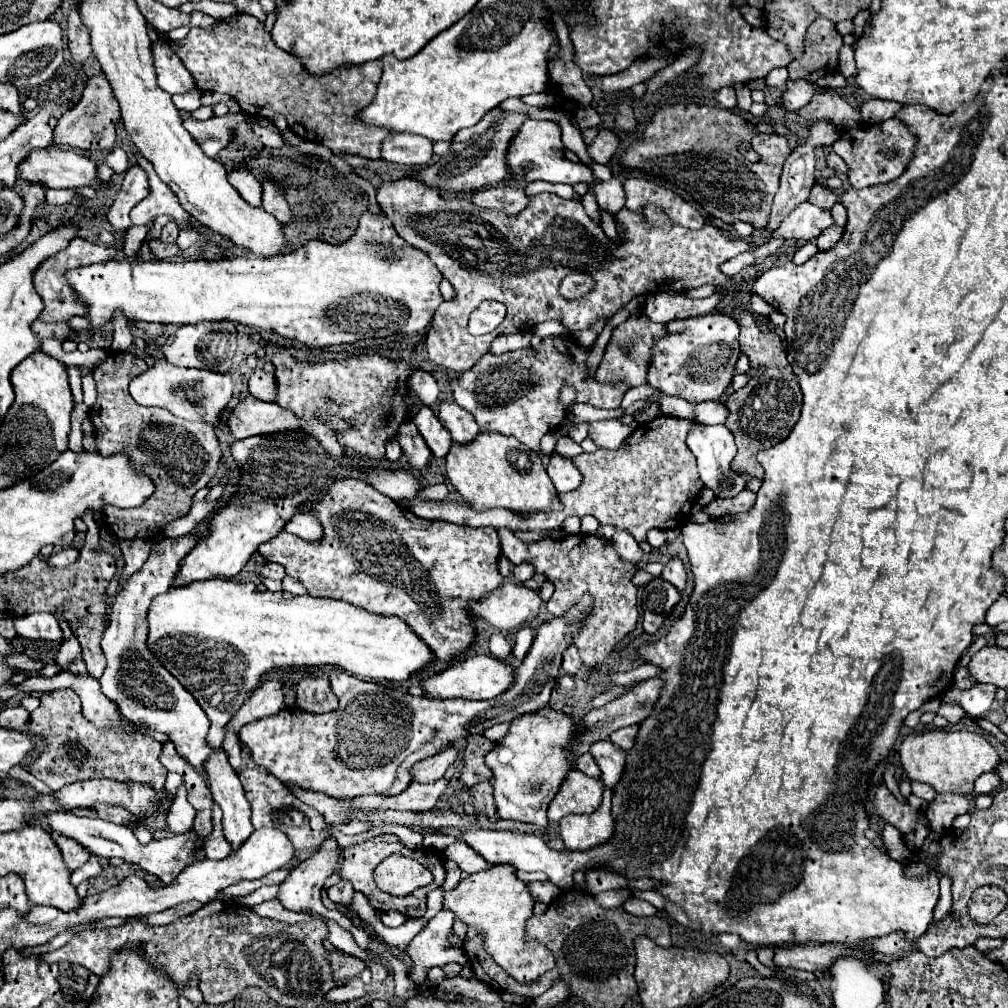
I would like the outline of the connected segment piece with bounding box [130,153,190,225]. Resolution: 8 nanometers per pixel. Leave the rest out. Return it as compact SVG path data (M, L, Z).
M140 153L136 155L138 164L147 173L150 194L142 202L134 206L130 212L130 220L133 225L145 225L159 215L168 215L174 222L186 222L190 224L190 214L180 208L178 198L174 198L171 189L164 184L154 171L152 164Z

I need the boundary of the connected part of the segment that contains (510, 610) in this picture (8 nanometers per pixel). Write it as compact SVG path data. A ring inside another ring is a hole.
M502 584L484 600L472 602L470 612L500 630L512 630L538 616L540 604L542 598L538 590L530 590L522 584Z

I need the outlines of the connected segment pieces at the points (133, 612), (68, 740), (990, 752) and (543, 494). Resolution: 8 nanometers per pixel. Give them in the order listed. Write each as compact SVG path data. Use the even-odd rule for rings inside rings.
M190 532L182 538L164 538L162 542L156 542L152 546L144 566L124 582L122 590L114 598L114 604L110 606L108 612L108 626L100 642L100 648L106 656L106 668L100 678L102 692L112 702L116 702L116 706L128 720L162 734L166 732L168 738L174 742L178 754L186 758L194 768L204 766L206 756L212 752L212 748L206 744L206 732L210 728L210 722L206 720L206 714L202 712L194 696L190 696L190 692L186 692L182 684L170 672L166 672L166 668L158 664L158 660L154 660L154 654L148 650L146 644L148 640L146 616L154 596L164 594L172 586L182 558L198 544L200 538L202 534ZM136 668L148 668L146 682L132 680L132 670Z
M54 690L42 696L40 706L30 714L30 732L38 738L44 738L46 748L38 760L26 766L26 770L52 790L60 790L66 784L88 778L148 782L158 792L164 788L166 768L158 760L162 744L146 734L100 730L82 716L80 698L72 690Z
M932 730L926 734L908 734L900 746L900 758L910 780L926 782L940 794L956 792L968 798L974 796L974 780L980 774L994 770L1000 762L1000 756L990 742L982 734L968 730Z
M480 432L470 444L452 442L446 454L446 474L452 486L474 510L508 508L520 514L532 514L538 510L560 510L562 504L548 478L540 454L526 448L514 436L502 436L500 432Z

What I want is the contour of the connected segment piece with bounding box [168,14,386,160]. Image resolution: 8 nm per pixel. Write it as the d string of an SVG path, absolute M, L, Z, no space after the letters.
M234 14L226 20L220 20L212 30L204 28L190 28L188 36L178 42L168 44L184 62L184 66L192 72L196 78L196 84L202 92L220 92L232 96L242 112L250 116L262 116L262 118L274 118L276 114L284 114L288 118L288 126L294 134L314 140L330 148L334 154L350 154L350 156L362 156L368 160L380 160L380 142L386 138L386 128L374 128L364 124L360 118L360 112L374 100L374 92L382 74L382 60L374 60L362 66L346 66L340 70L334 70L324 76L308 76L296 60L296 56L282 52L272 42L272 36L264 32L264 24L256 20L250 14Z

